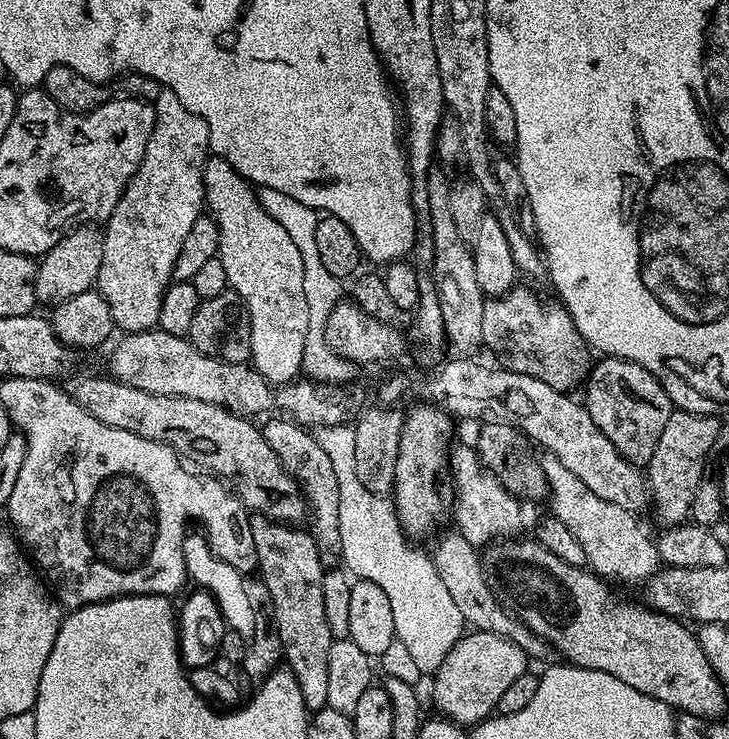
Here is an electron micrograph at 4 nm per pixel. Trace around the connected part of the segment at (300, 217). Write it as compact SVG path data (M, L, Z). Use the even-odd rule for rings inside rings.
M260 188L258 195L262 208L290 234L292 243L298 246L303 265L303 293L306 294L306 303L310 312L312 314L332 312L334 306L338 306L345 299L346 288L340 278L334 277L326 270L325 264L321 261L321 255L318 254L316 235L321 217L318 215L317 209L302 206L302 202L298 202L298 198L290 198L290 194L282 194L279 190Z

